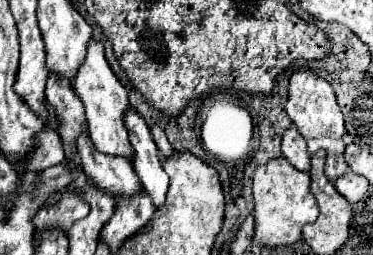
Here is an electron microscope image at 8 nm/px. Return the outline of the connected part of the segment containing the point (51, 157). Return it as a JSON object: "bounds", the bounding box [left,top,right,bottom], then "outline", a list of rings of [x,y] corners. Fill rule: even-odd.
{"bounds":[24,129,64,171],"outline":[[[52,129],[42,131],[42,135],[38,135],[38,151],[34,151],[34,155],[30,155],[30,163],[28,163],[28,167],[24,167],[24,171],[44,171],[44,169],[52,167],[54,163],[62,163],[64,149],[62,149],[62,141],[58,137],[60,135]]]}

